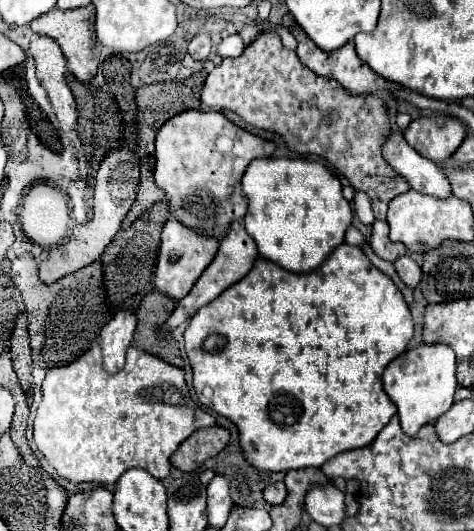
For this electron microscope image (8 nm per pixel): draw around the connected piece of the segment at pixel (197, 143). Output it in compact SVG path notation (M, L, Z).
M184 111L172 119L168 119L156 135L156 167L154 167L154 179L160 189L166 191L170 213L190 229L196 229L204 235L222 237L228 231L228 225L234 219L242 219L248 209L248 201L242 193L242 175L252 159L270 157L276 149L276 143L266 141L258 135L252 135L244 131L242 127L234 125L230 119L226 119L220 111Z

